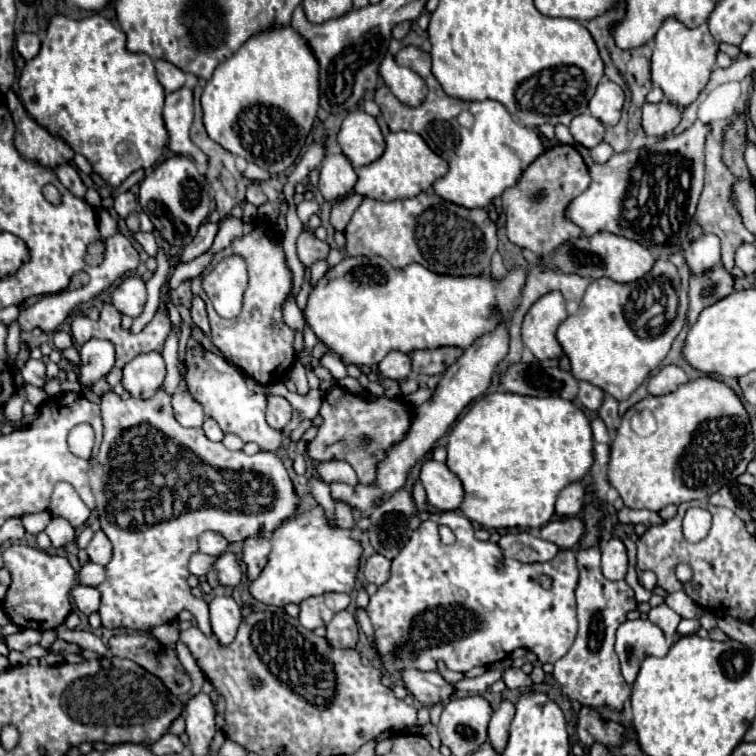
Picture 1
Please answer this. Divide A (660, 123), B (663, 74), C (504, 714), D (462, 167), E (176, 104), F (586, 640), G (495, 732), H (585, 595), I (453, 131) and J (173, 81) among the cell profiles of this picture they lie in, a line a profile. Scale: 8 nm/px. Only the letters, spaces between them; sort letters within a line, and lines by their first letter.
A
B
C G
D I
E
F H
J

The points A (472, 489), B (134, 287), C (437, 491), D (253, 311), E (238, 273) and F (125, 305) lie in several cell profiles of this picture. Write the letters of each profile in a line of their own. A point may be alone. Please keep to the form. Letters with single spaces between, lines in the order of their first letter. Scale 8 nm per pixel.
A
B F
C
D
E

